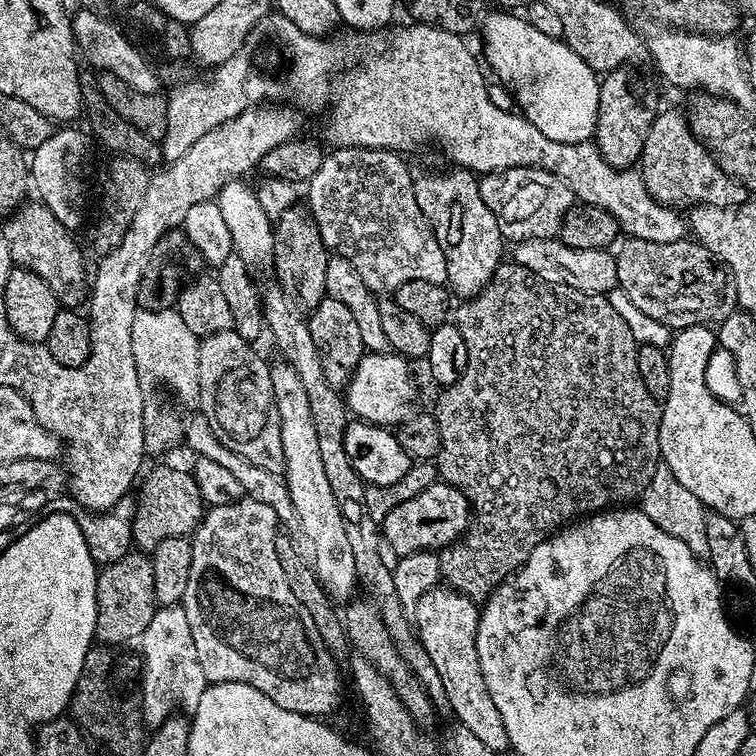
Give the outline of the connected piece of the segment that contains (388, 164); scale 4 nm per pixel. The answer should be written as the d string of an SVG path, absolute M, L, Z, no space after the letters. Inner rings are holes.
M336 148L325 155L322 166L318 166L318 170L306 184L306 207L312 211L312 217L318 226L318 234L322 236L322 242L328 248L329 253L345 256L356 267L362 282L373 294L392 294L406 282L415 280L444 284L448 279L442 246L438 246L438 238L432 232L428 219L424 217L422 210L418 210L418 198L414 198L414 172L408 169L408 164L404 160L407 159L401 153L390 152L386 148Z

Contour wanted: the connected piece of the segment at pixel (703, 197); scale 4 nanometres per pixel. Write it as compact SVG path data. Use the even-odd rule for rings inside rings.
M668 108L665 112L657 111L653 115L650 134L646 134L646 142L642 146L638 171L648 193L658 202L668 205L669 208L684 210L697 204L733 208L735 204L745 204L750 199L746 186L742 186L742 182L726 174L726 170L718 166L716 157L709 152L707 146L694 135L688 124L688 117L681 109L679 112L676 108Z

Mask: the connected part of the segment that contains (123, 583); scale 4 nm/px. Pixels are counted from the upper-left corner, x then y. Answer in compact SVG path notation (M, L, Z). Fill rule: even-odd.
M139 550L128 552L118 562L103 565L96 577L96 635L104 646L117 646L139 641L150 626L158 605L154 594L154 566Z

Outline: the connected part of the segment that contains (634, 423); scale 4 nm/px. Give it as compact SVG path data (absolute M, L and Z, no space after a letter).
M501 262L497 266L492 277L489 278L487 286L477 294L477 296L469 296L459 301L460 305L455 305L454 308L454 323L458 331L462 334L462 338L466 338L466 366L462 370L462 374L457 380L443 389L444 392L436 400L436 409L434 415L438 422L438 434L440 435L440 450L438 453L438 476L443 483L454 486L455 488L468 499L468 507L470 509L470 527L463 537L454 544L449 544L447 548L439 549L438 555L440 557L440 574L446 581L447 587L455 588L456 591L462 593L470 599L483 602L491 596L493 590L505 580L511 577L516 569L520 568L526 562L526 558L530 558L530 554L534 550L534 546L538 546L543 540L548 539L557 530L565 527L566 522L575 521L577 518L583 518L589 514L595 514L601 510L607 509L609 506L624 506L629 502L639 501L640 497L644 495L646 486L650 486L652 475L656 469L656 465L660 460L660 422L657 416L658 402L650 394L650 390L646 390L646 386L642 386L642 378L638 378L638 362L636 361L636 349L638 343L631 332L631 327L622 320L622 311L619 307L615 308L610 301L606 300L603 295L593 295L590 292L583 292L582 290L572 289L570 286L564 284L555 284L554 282L544 281L542 278L536 276L529 269L524 268L515 262Z

